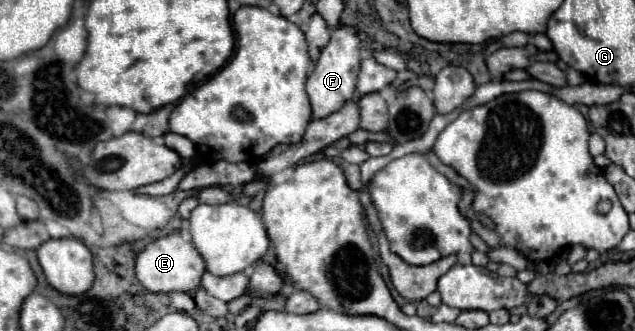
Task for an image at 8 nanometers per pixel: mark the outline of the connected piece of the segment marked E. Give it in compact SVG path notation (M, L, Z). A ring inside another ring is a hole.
M174 232L164 238L154 240L136 258L136 278L150 292L162 292L162 294L196 292L202 286L200 280L202 280L204 272L206 272L204 258L198 254L194 244L190 242L190 236L186 236L182 232Z

